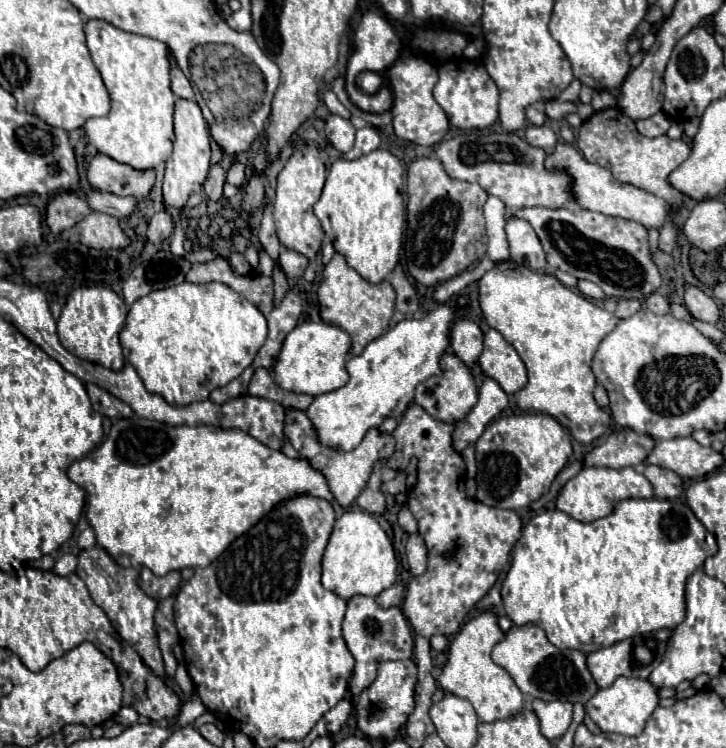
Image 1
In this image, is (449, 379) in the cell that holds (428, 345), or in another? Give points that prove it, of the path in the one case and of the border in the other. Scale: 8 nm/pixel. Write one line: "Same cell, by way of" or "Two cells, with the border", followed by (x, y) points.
Two cells, with the border (413, 403), (416, 388), (433, 375), (441, 374), (439, 359), (442, 357), (442, 354), (450, 350)

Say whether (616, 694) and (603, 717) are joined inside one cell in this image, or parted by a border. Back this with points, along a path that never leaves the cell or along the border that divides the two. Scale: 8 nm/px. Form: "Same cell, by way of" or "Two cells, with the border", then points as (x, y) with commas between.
Same cell, by way of (608, 706)

